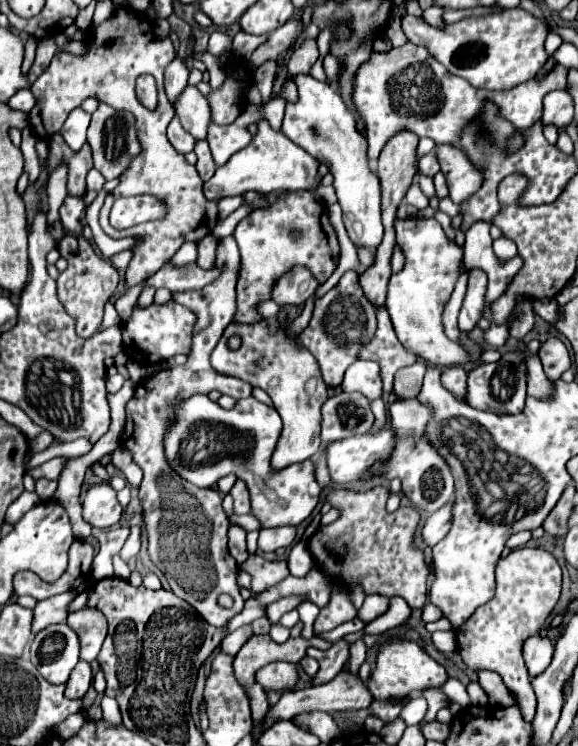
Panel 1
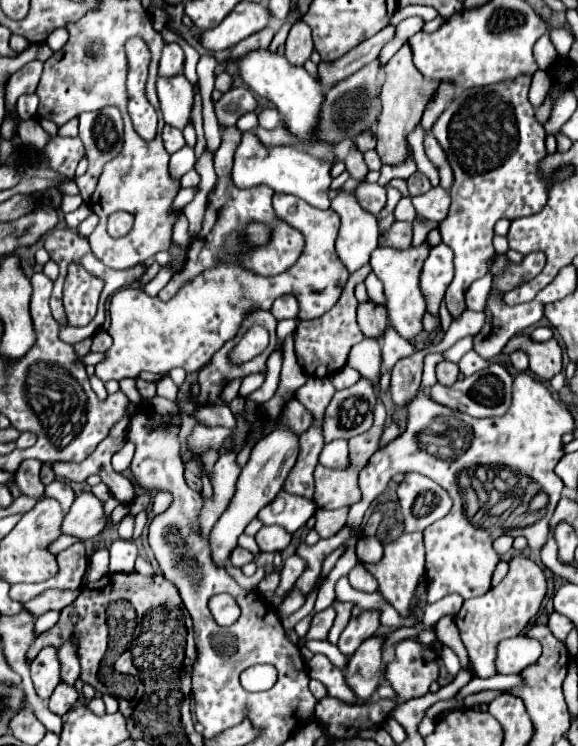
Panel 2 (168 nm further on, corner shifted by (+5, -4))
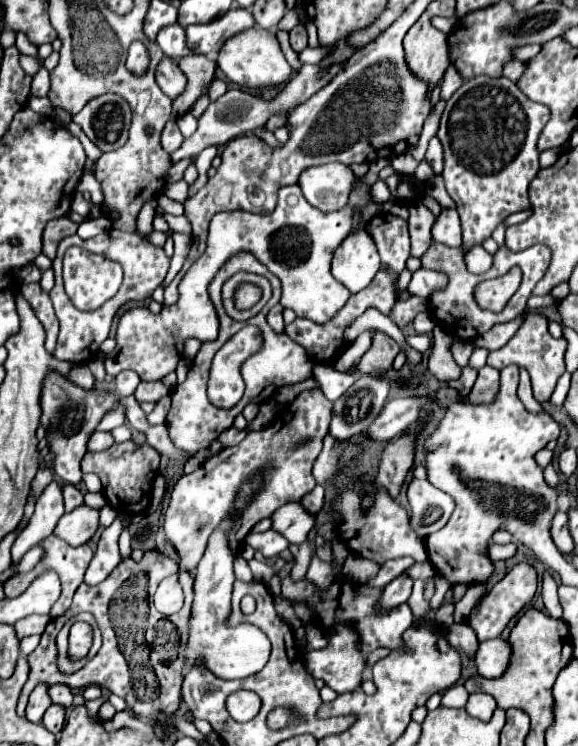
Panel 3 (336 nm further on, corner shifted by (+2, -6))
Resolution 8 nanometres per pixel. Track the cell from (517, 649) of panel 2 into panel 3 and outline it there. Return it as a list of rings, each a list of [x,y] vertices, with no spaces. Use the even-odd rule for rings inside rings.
[[[493,638],[493,640],[479,644],[475,652],[475,664],[477,664],[479,674],[483,678],[501,676],[509,664],[509,656],[511,656],[511,648],[501,638]]]

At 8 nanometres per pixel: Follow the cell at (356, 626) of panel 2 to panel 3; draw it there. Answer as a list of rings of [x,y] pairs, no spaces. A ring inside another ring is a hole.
[[[407,574],[397,576],[391,584],[385,586],[381,596],[381,606],[387,610],[387,608],[399,606],[401,602],[407,602],[407,598],[411,596],[411,586],[413,586],[413,580]]]

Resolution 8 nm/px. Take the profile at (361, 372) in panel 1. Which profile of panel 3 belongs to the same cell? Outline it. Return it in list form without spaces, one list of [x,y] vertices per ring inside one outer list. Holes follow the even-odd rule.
[[[315,364],[313,366],[313,374],[315,374],[323,394],[331,402],[335,402],[341,394],[345,394],[355,382],[353,376],[347,376],[345,372],[337,372],[331,364],[329,366],[327,364]]]

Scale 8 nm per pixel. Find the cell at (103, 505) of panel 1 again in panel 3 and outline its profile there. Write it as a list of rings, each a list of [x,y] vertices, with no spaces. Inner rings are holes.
[[[79,506],[69,514],[63,514],[55,526],[55,536],[65,540],[71,546],[81,546],[89,542],[89,538],[99,528],[99,510],[89,506]]]

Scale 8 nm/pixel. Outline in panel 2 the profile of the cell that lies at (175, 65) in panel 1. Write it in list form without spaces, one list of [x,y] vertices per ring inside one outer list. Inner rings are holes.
[[[166,44],[162,50],[158,74],[160,76],[176,76],[184,72],[184,52],[178,44]]]

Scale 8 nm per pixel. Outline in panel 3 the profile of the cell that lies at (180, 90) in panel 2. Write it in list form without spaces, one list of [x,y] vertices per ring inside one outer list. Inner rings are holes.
[[[163,56],[163,60],[159,62],[157,70],[155,70],[155,78],[159,88],[169,96],[169,98],[177,98],[187,84],[187,78],[183,76],[183,72],[179,70],[177,62],[169,56]]]

